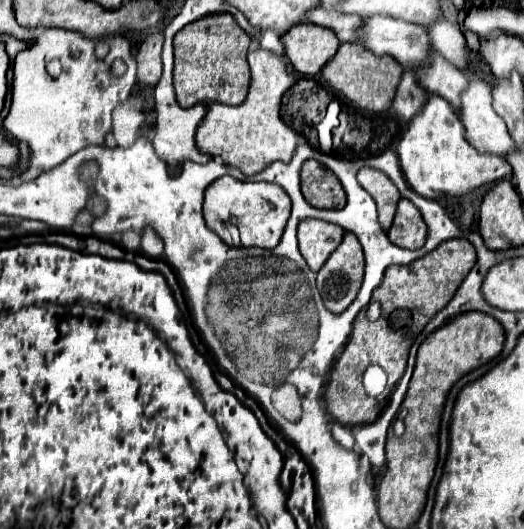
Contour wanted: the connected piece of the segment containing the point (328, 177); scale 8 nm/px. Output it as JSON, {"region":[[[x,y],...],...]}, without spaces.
{"region":[[[307,160],[303,164],[301,190],[315,208],[343,208],[347,204],[345,190],[337,176],[317,160]]]}

